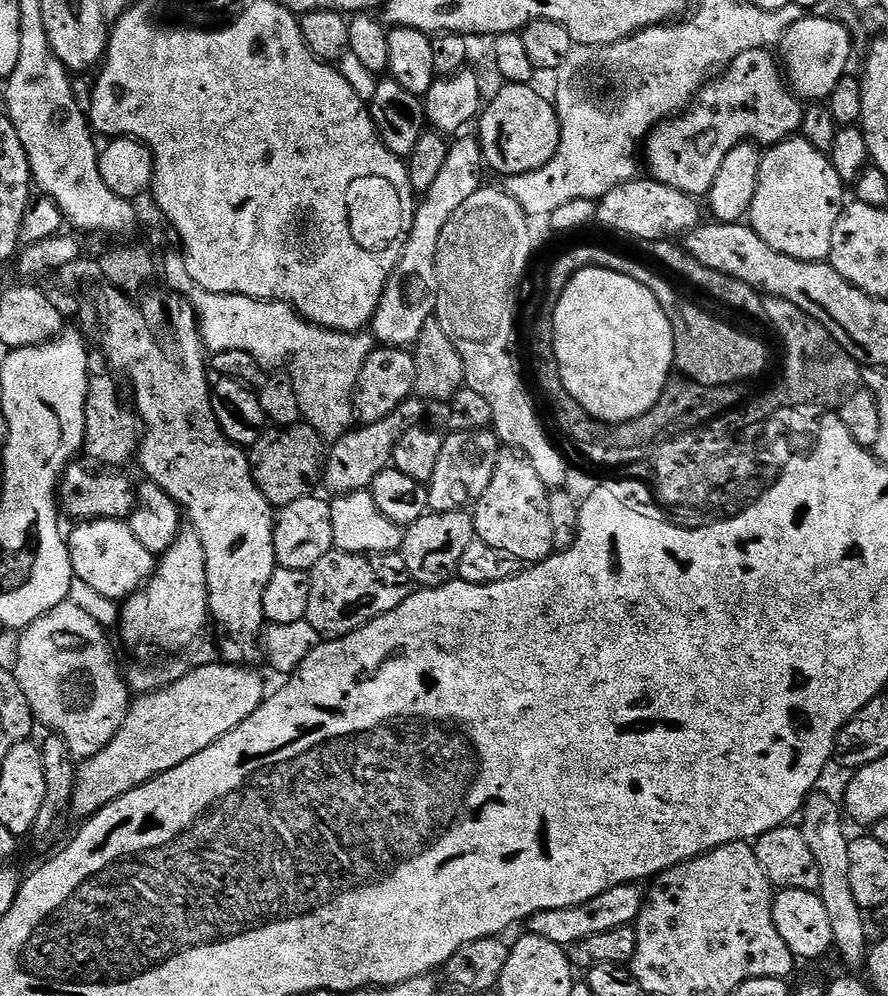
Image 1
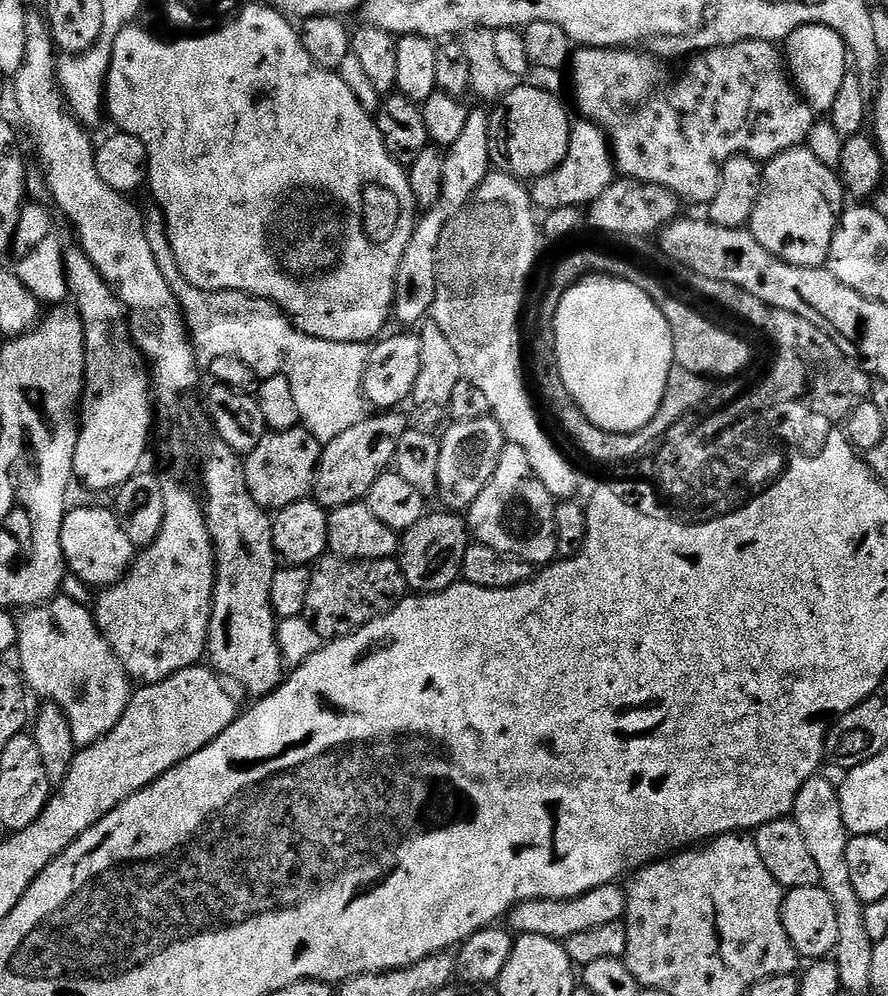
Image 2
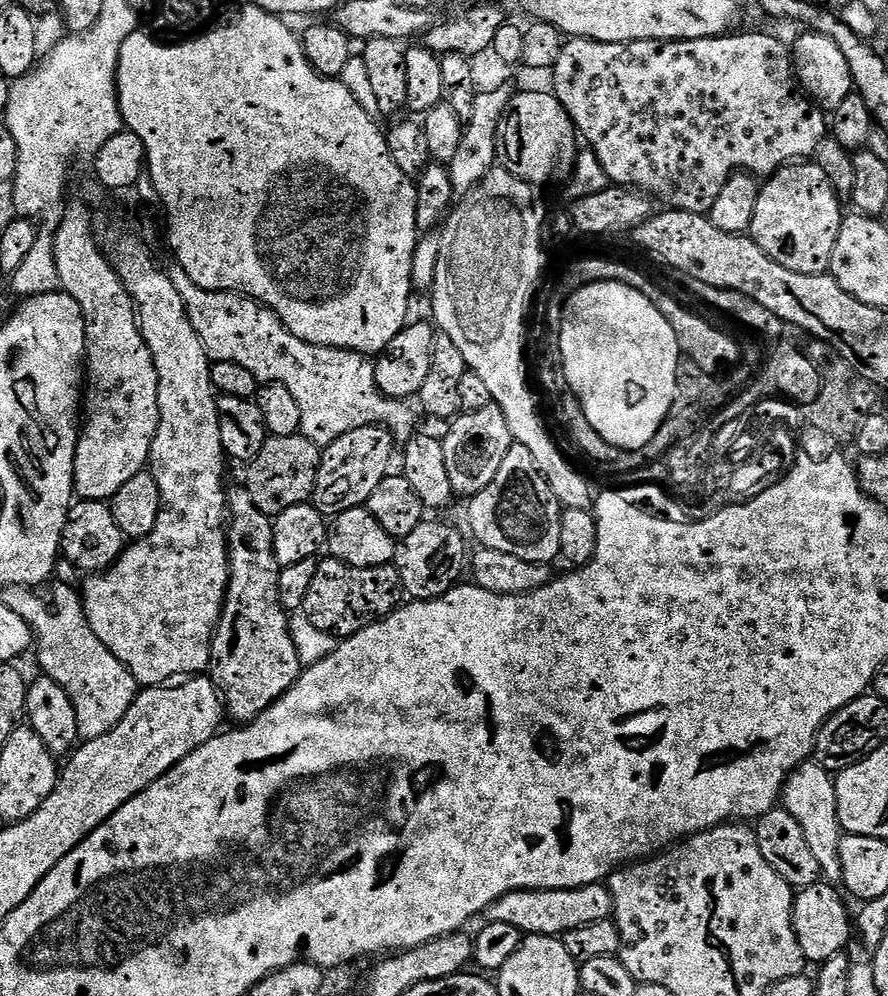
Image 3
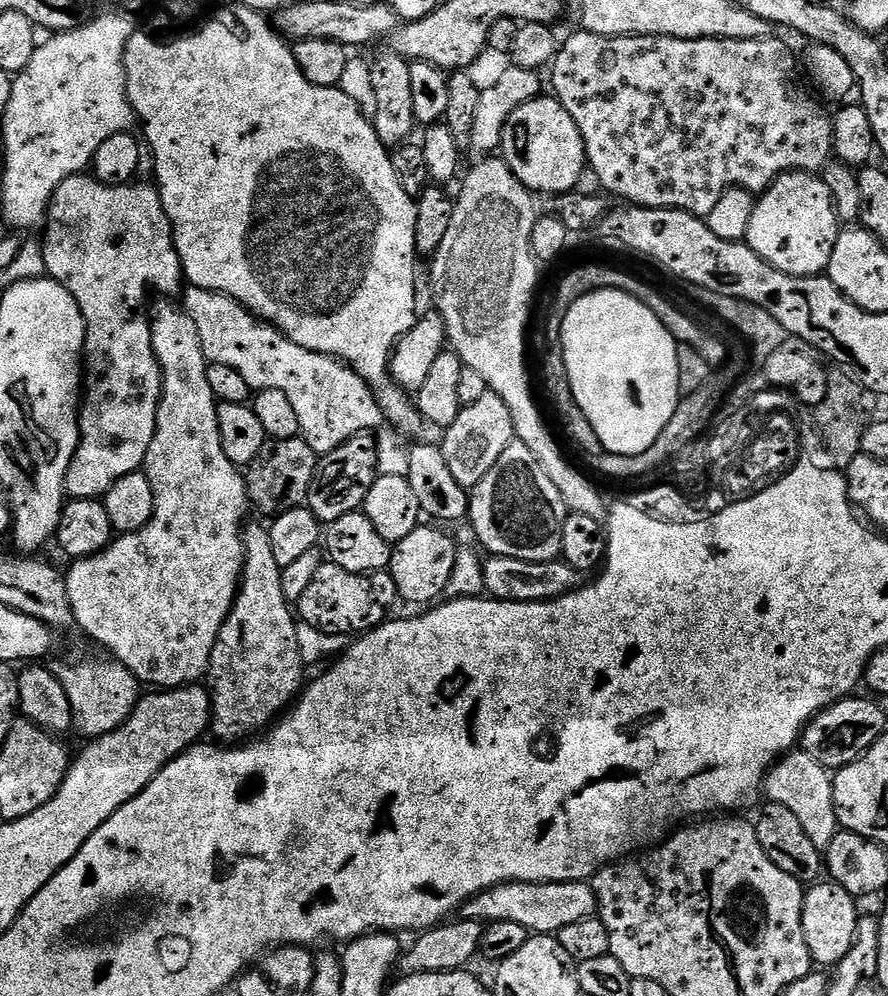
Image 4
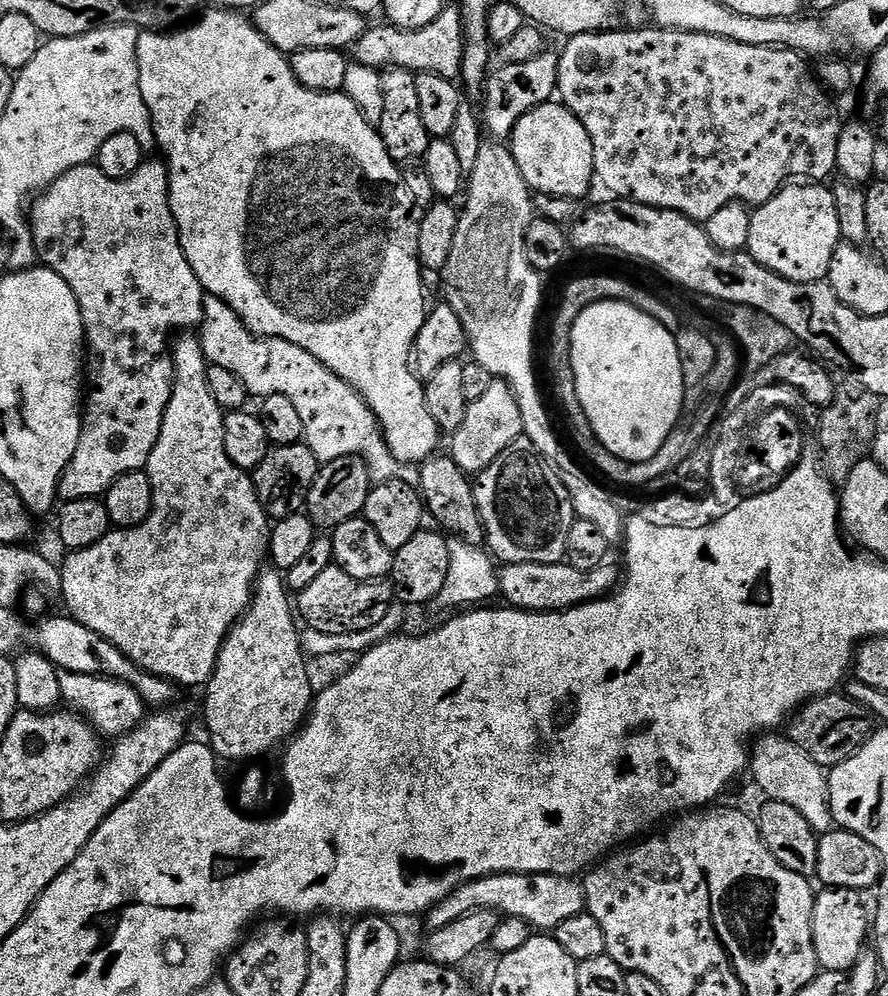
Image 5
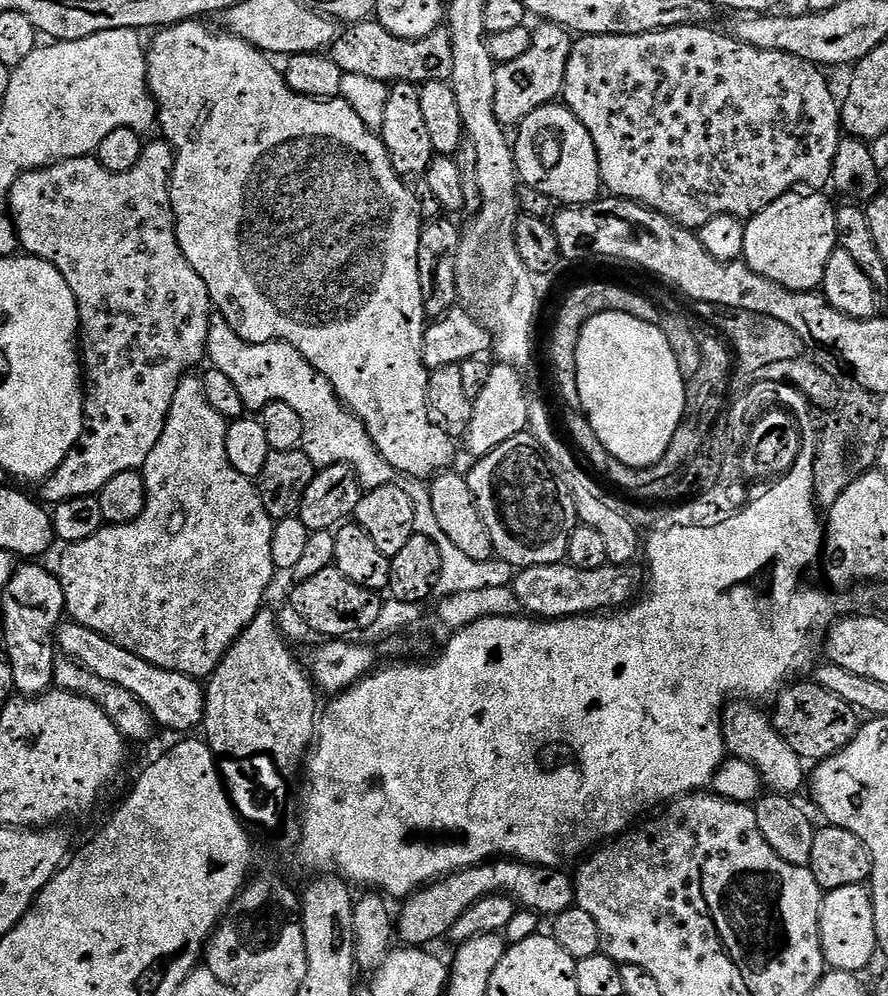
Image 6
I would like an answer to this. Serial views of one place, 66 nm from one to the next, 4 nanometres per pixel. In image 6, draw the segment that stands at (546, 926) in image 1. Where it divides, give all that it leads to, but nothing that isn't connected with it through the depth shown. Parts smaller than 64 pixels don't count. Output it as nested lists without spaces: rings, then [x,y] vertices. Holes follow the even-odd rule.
[[[496,858],[487,864],[476,864],[472,868],[463,868],[460,872],[455,872],[452,876],[446,876],[442,880],[437,880],[435,884],[425,884],[418,892],[412,893],[403,901],[404,909],[400,912],[400,928],[398,924],[398,936],[405,945],[408,946],[432,946],[435,940],[440,940],[451,933],[454,922],[487,896],[498,896],[507,894],[516,901],[521,909],[529,912],[536,912],[542,918],[555,918],[562,914],[562,910],[573,907],[576,903],[576,885],[573,877],[564,873],[563,867],[547,868],[541,864],[525,864],[519,860],[511,858]]]

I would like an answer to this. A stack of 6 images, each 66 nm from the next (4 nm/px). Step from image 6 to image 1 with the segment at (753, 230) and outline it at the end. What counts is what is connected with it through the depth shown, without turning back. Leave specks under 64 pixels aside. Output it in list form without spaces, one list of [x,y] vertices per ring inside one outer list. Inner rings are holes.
[[[797,134],[789,136],[780,144],[773,144],[760,157],[760,173],[758,174],[758,194],[754,196],[752,210],[750,213],[750,227],[758,234],[758,238],[762,238],[762,242],[766,242],[766,246],[770,246],[774,250],[778,250],[778,254],[786,254],[790,258],[798,258],[806,262],[827,261],[830,254],[830,242],[834,242],[834,226],[838,226],[838,218],[844,213],[846,207],[846,199],[844,200],[844,191],[846,185],[844,180],[838,174],[838,170],[834,170],[831,159],[825,153],[820,152],[814,146],[810,146],[810,142],[806,142],[803,136]]]

